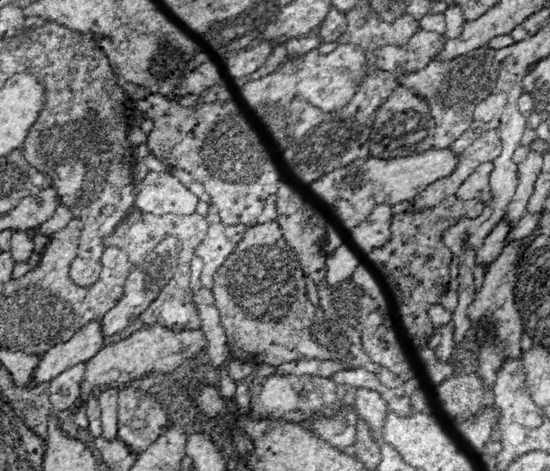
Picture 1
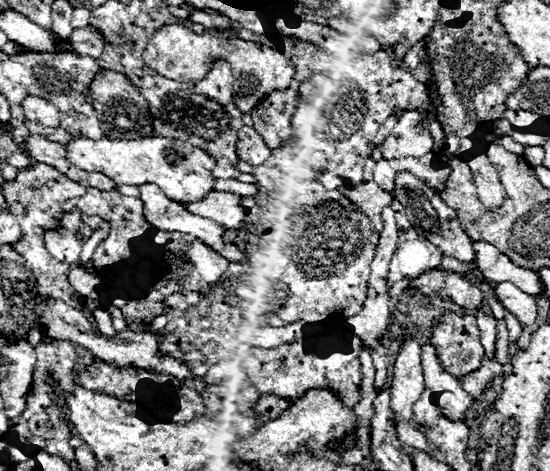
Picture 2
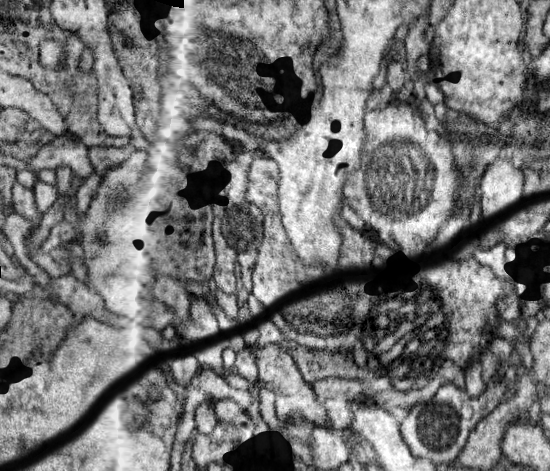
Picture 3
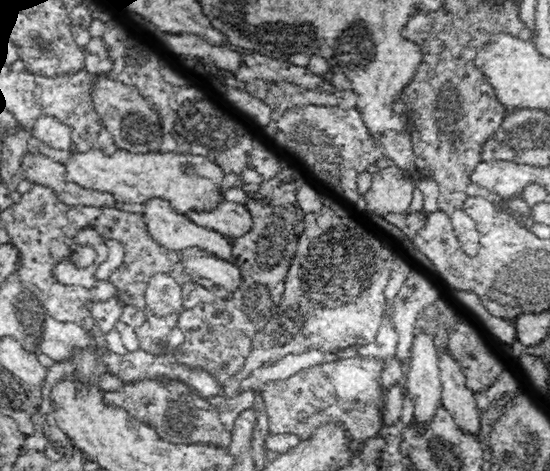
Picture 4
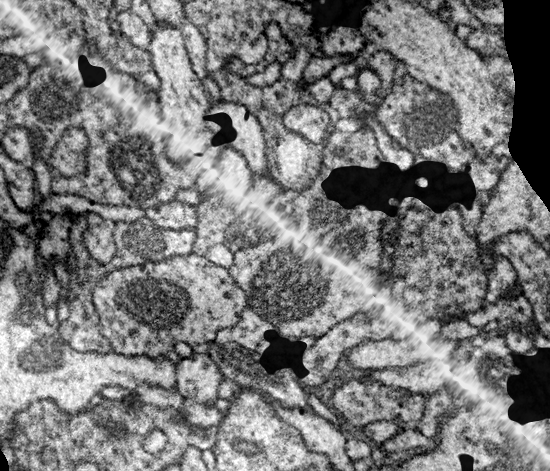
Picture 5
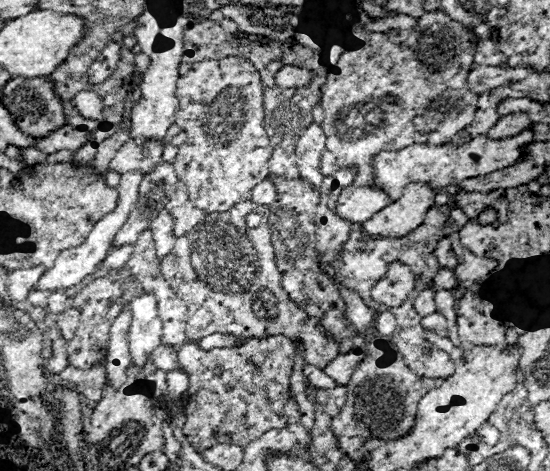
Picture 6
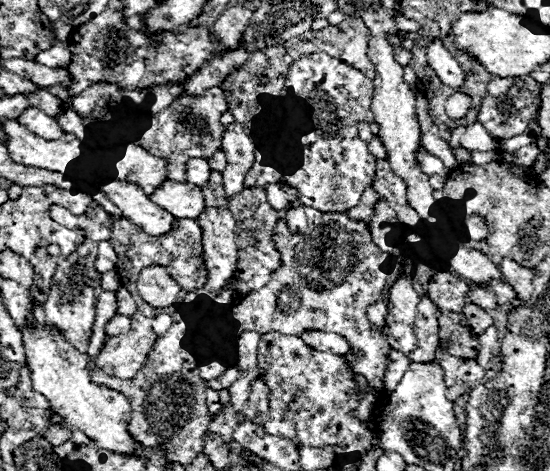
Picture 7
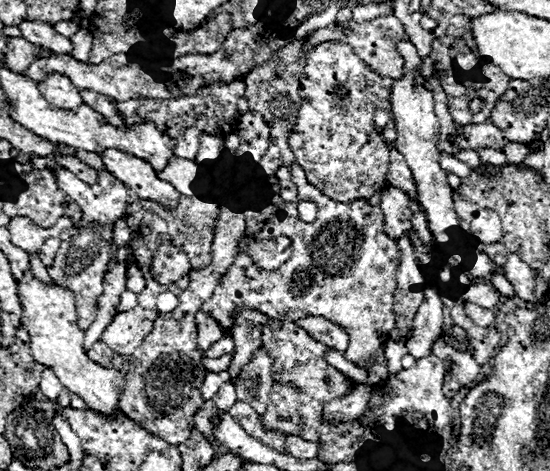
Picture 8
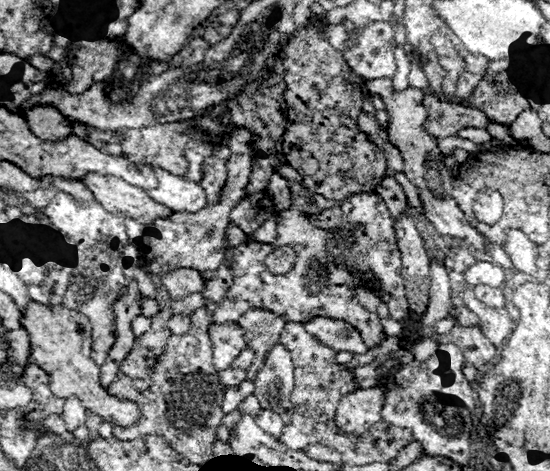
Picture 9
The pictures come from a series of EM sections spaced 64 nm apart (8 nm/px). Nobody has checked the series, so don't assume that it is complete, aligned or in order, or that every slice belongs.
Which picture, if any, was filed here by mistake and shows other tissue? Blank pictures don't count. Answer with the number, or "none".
3

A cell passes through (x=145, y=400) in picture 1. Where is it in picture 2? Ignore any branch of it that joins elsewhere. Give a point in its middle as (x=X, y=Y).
(x=460, y=350)

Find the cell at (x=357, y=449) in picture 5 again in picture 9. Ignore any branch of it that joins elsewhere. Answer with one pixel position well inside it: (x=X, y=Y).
(x=482, y=273)

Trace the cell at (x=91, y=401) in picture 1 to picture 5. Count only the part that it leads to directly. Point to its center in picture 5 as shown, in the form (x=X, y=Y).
(x=407, y=441)

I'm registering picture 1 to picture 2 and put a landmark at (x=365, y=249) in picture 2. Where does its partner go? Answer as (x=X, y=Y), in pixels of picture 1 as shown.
(x=224, y=297)

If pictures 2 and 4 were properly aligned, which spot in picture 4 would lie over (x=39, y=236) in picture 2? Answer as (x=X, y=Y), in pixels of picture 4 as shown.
(x=48, y=263)

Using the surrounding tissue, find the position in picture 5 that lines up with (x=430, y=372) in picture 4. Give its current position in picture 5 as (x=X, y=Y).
(x=409, y=357)

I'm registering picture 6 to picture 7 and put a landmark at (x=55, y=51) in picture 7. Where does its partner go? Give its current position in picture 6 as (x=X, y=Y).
(x=494, y=51)

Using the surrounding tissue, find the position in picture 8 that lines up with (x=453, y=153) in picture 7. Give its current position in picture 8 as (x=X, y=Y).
(x=470, y=153)

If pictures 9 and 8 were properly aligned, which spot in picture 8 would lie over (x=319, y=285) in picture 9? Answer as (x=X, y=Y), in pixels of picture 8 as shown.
(x=310, y=281)

